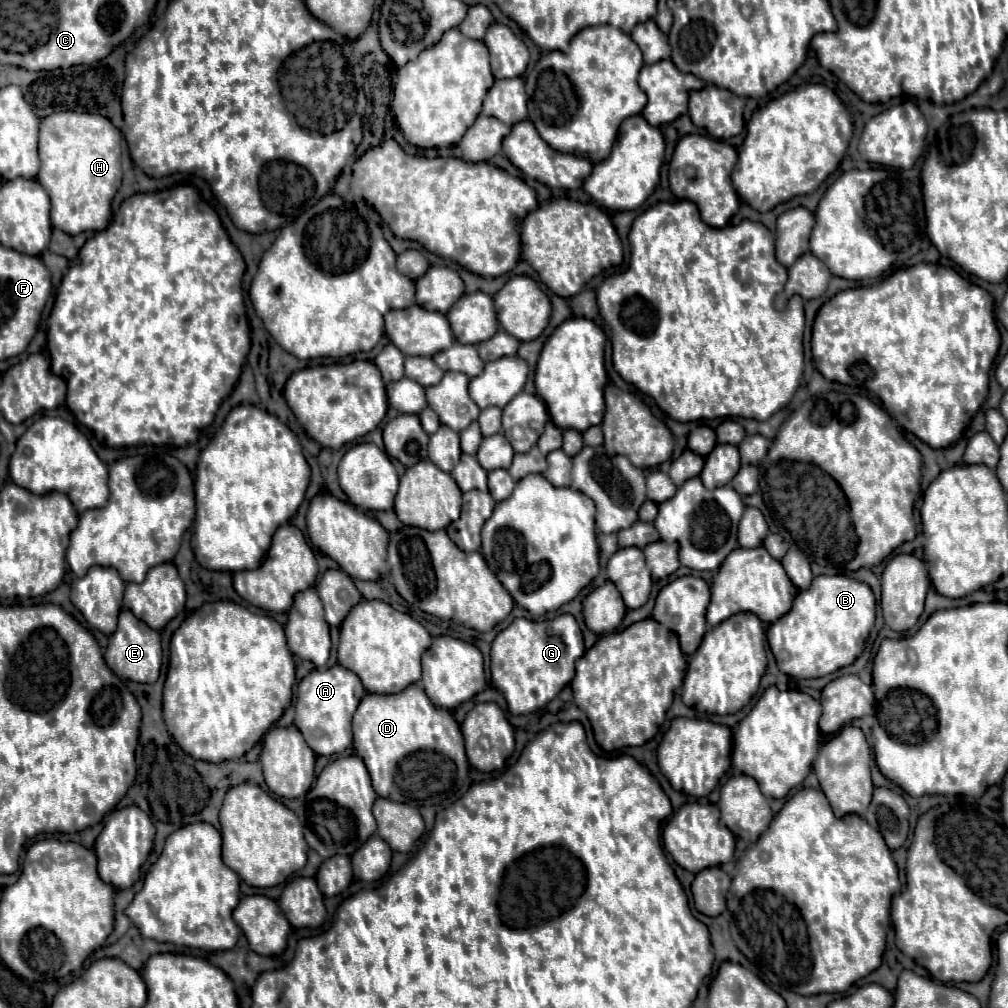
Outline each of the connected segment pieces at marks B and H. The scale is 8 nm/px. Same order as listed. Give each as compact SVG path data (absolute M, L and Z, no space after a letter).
M817 576L809 590L801 590L793 608L767 630L769 648L781 672L795 678L827 676L855 662L875 624L875 596L871 588L847 576Z
M69 110L49 114L47 118L41 120L41 128L39 128L39 160L41 160L41 170L37 174L37 180L41 182L41 186L45 186L49 198L51 198L51 222L53 222L53 226L67 232L67 234L79 234L79 232L87 232L87 230L105 230L109 220L111 220L111 200L113 200L117 188L121 186L121 132L105 116L99 116L99 114L69 112Z

